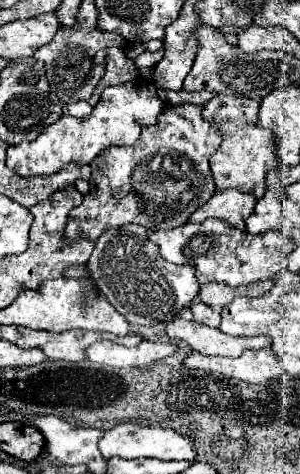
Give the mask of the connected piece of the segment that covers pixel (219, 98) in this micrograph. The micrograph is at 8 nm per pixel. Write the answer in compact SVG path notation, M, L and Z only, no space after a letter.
M218 93L212 97L210 103L204 105L204 117L208 121L218 123L222 143L218 151L210 157L210 169L214 173L216 189L240 189L244 193L254 193L258 199L266 191L266 175L268 171L276 169L280 165L278 161L278 143L270 129L264 129L258 125L258 99L248 97L234 97L226 93Z

